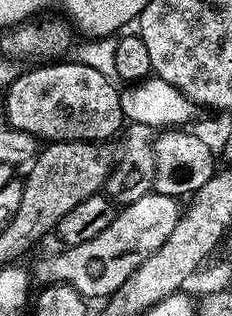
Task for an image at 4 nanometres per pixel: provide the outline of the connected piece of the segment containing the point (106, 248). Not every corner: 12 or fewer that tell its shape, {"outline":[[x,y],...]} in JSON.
{"outline":[[150,193],[34,267],[107,300],[170,237],[182,203]]}

